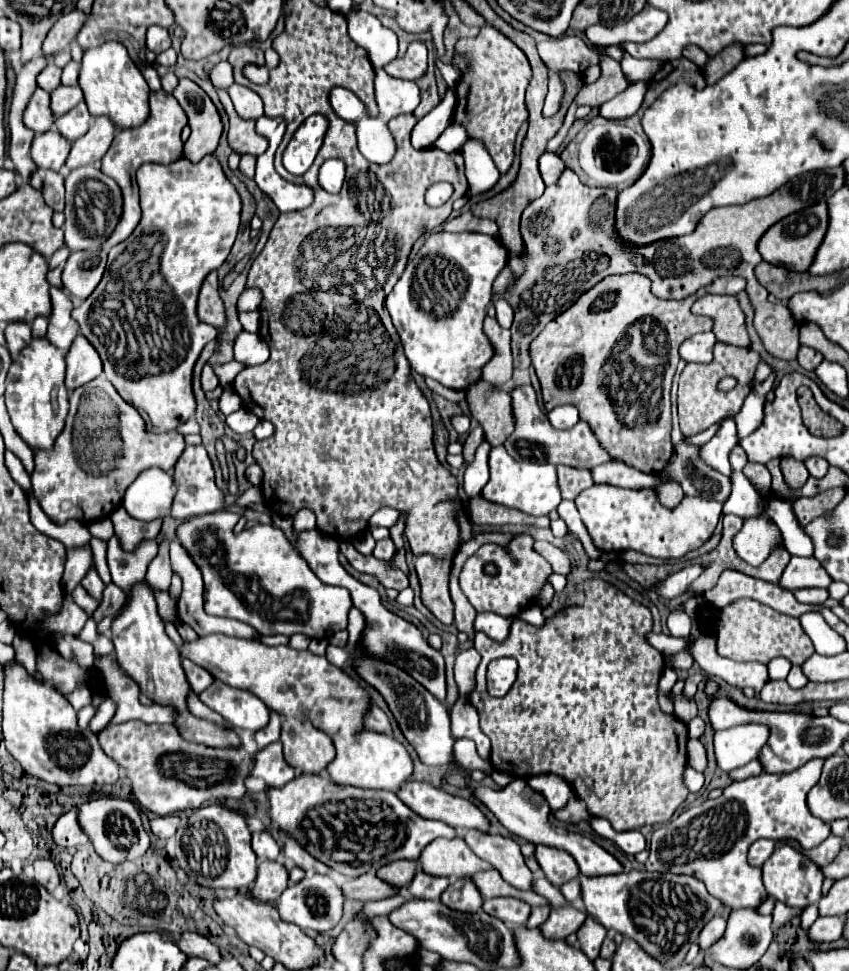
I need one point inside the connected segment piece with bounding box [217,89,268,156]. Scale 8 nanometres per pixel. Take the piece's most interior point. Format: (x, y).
(242, 137)

